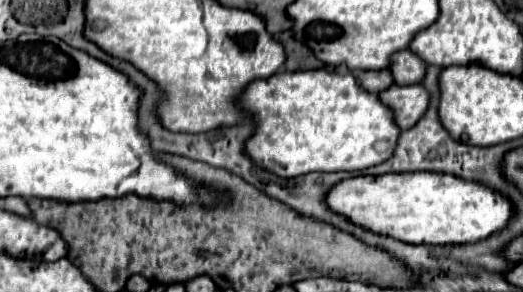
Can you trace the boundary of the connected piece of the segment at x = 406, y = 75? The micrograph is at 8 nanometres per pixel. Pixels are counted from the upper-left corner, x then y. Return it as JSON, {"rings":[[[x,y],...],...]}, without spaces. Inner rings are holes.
{"rings":[[[397,51],[397,55],[393,55],[393,59],[389,61],[387,67],[393,75],[393,81],[397,85],[413,85],[413,83],[421,83],[423,75],[425,75],[425,63],[421,59],[417,59],[417,55],[413,55],[411,51]]]}

